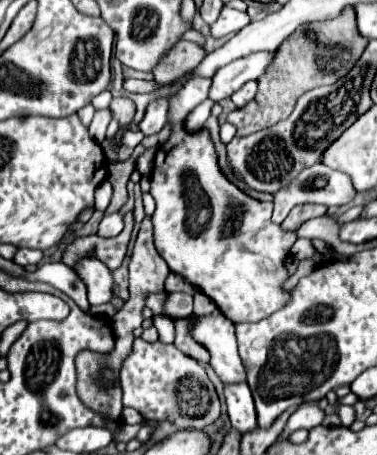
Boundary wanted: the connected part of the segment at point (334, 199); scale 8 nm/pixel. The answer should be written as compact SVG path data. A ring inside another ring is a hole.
M313 164L309 168L305 168L293 182L289 182L287 186L283 186L281 190L277 190L273 194L273 222L275 224L281 224L287 214L291 212L291 208L299 206L299 204L323 204L327 208L331 206L345 206L349 204L353 198L355 198L355 188L351 186L351 180L343 174L343 172L337 172L337 170L331 170L323 164Z

